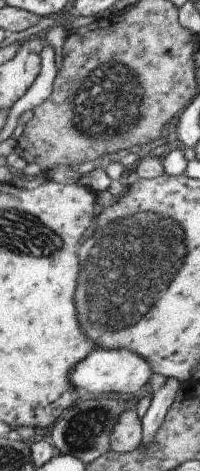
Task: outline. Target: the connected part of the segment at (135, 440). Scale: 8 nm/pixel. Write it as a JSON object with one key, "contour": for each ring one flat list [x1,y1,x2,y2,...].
{"contour":[[134,403,121,415,119,423,111,435,111,450,117,453,129,453,139,449,143,441,143,421,137,416]]}

